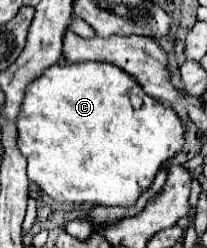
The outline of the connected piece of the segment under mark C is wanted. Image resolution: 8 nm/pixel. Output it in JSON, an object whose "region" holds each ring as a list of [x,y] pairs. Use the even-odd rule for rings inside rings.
{"region":[[[86,61],[86,63],[68,63],[64,67],[60,67],[60,65],[48,67],[34,83],[28,85],[24,105],[22,105],[22,115],[18,117],[18,147],[28,161],[28,179],[34,181],[46,195],[50,195],[52,199],[56,199],[60,203],[98,203],[102,207],[116,207],[116,205],[132,207],[138,201],[138,197],[152,187],[156,173],[170,159],[174,159],[178,153],[182,153],[184,145],[186,145],[186,125],[184,125],[182,117],[178,117],[176,111],[162,105],[158,99],[150,97],[130,73],[122,71],[120,67],[116,67],[112,63]]]}

